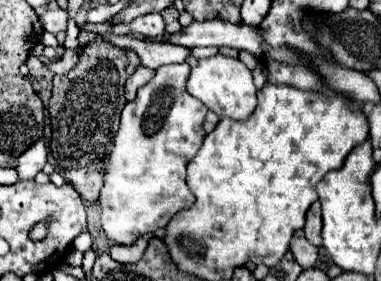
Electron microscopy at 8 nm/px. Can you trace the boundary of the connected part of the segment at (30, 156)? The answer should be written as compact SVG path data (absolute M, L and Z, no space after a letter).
M38 140L18 158L16 172L20 180L32 180L44 168L44 164L46 164L46 146L42 140Z

